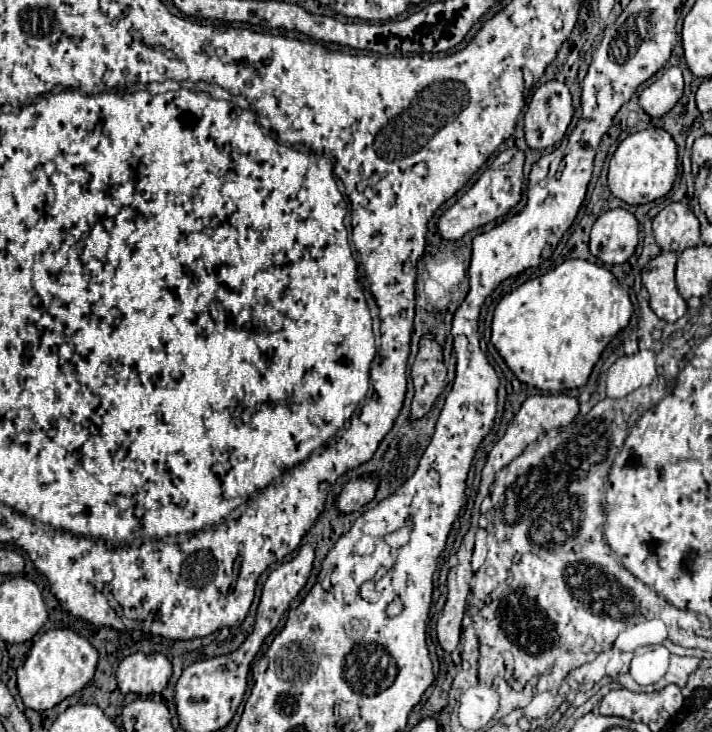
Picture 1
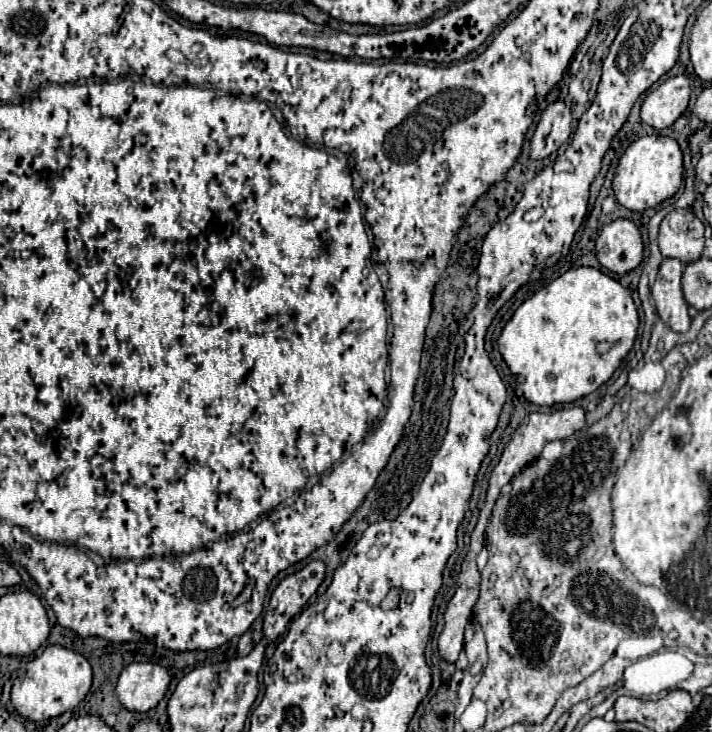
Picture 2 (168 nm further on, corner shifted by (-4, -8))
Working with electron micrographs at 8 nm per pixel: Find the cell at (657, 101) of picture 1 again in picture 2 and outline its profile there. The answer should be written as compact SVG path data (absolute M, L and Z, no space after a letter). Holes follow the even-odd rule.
M685 75L669 77L645 97L641 105L641 121L655 129L665 129L673 125L687 109L689 95L691 89Z

